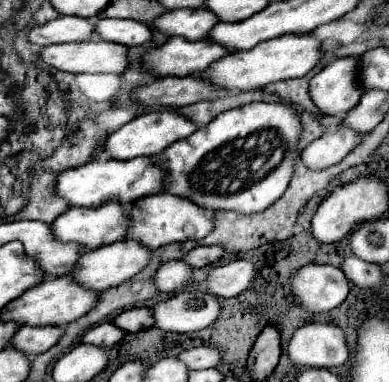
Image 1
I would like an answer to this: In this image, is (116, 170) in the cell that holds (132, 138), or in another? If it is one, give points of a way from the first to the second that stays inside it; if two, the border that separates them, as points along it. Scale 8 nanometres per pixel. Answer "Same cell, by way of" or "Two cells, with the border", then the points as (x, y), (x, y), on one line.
Two cells, with the border (111, 159), (129, 160), (136, 159), (139, 157), (155, 158)

